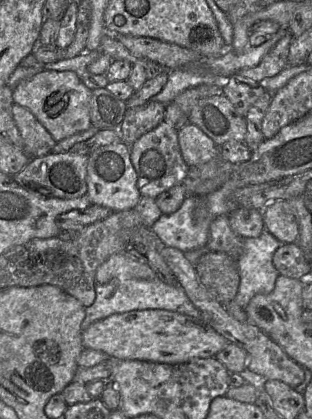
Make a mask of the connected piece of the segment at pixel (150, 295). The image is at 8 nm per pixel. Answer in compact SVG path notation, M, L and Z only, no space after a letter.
M157 277L153 280L114 278L105 284L95 283L95 293L96 297L93 304L85 308L85 319L81 324L82 331L87 329L92 323L112 314L133 310L164 309L201 320L200 311L194 306L180 285L166 284Z

